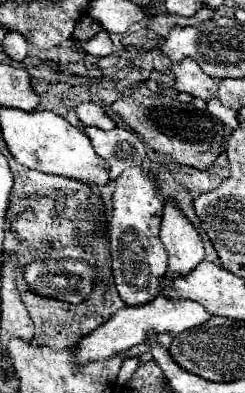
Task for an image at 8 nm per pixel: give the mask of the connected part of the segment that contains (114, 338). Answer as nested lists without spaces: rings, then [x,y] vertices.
[[[156,296],[152,302],[146,302],[144,306],[134,306],[134,308],[124,306],[112,318],[108,318],[108,322],[104,322],[102,326],[98,326],[94,332],[86,334],[78,342],[80,346],[76,346],[76,360],[80,364],[90,362],[90,360],[104,360],[104,358],[110,358],[116,352],[128,350],[136,344],[142,344],[150,330],[154,330],[158,334],[160,332],[170,332],[172,336],[176,336],[176,334],[180,334],[188,328],[204,324],[208,318],[210,318],[208,312],[198,302],[170,300],[170,298],[164,298],[164,296]]]

